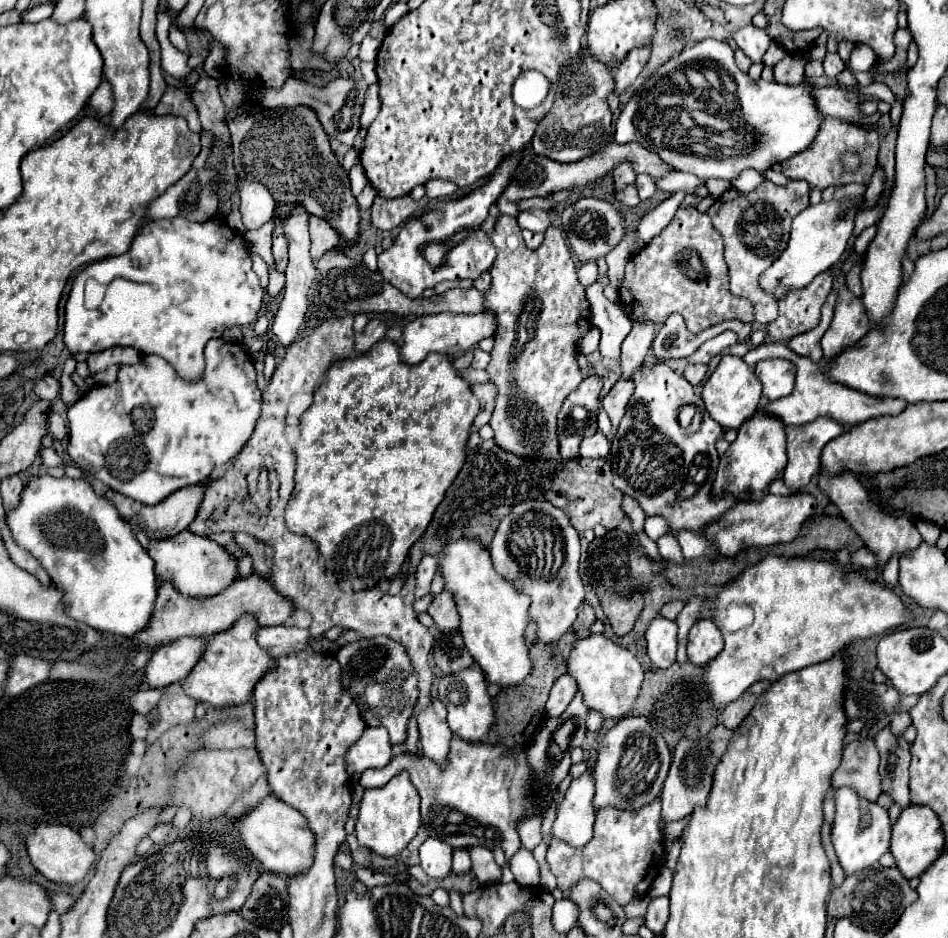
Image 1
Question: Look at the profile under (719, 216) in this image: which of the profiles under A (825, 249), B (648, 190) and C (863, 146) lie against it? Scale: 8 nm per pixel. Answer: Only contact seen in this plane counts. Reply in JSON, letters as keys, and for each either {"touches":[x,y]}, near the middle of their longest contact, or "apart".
{"A":{"touches":[779,256]},"B":"apart","C":{"touches":[802,179]}}

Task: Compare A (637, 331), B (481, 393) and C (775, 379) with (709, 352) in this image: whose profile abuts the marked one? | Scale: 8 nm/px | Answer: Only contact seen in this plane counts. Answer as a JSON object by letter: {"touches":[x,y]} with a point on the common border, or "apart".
{"A":"apart","B":"apart","C":"apart"}

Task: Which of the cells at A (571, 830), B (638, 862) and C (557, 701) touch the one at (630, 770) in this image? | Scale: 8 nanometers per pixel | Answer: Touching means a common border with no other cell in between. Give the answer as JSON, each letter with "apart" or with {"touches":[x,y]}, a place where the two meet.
{"A":{"touches":[594,791]},"B":{"touches":[627,809]},"C":"apart"}

